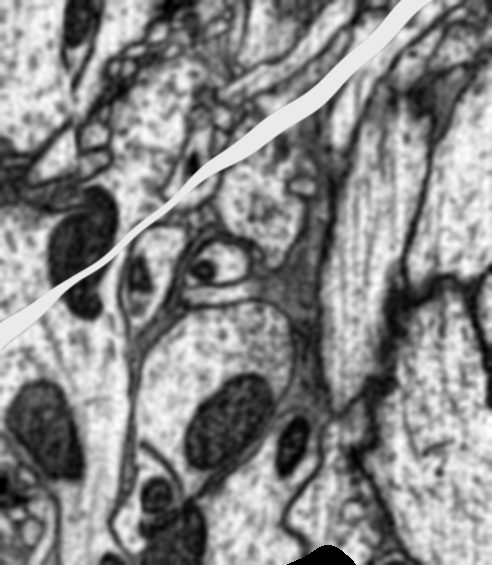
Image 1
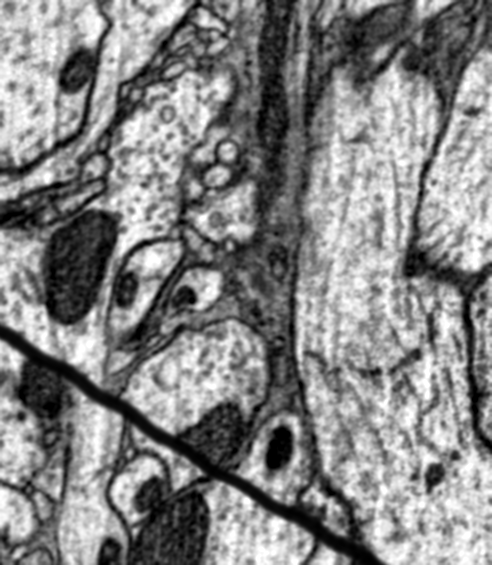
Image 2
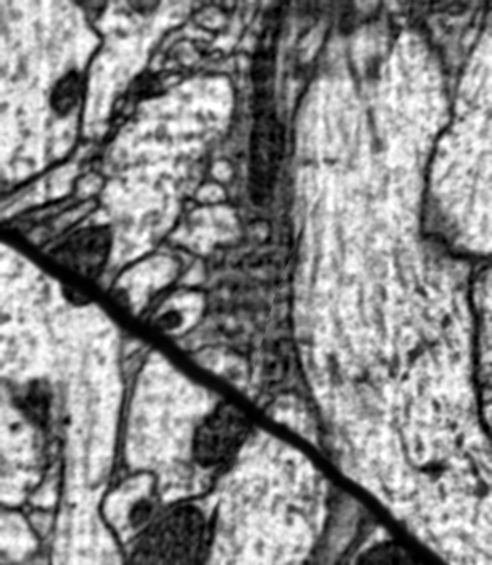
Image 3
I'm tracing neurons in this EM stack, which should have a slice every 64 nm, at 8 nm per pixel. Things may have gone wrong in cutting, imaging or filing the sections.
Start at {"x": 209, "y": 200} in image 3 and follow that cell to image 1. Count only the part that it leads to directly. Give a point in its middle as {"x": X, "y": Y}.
{"x": 221, "y": 140}

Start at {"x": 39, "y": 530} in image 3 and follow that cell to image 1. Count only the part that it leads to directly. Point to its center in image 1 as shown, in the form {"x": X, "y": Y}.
{"x": 32, "y": 529}

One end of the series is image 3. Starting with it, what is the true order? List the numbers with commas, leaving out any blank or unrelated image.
3, 2, 1

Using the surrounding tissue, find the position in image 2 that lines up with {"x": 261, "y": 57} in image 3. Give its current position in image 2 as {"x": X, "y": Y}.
{"x": 267, "y": 43}

